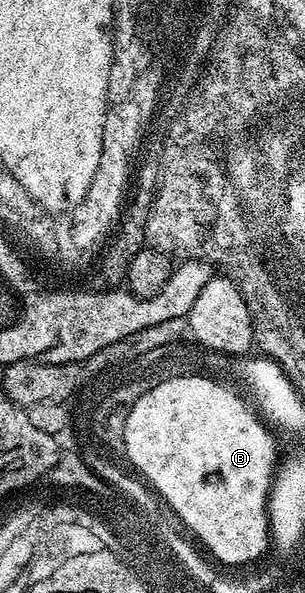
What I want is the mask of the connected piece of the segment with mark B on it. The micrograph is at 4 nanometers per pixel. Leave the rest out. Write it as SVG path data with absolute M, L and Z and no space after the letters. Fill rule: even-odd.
M187 373L184 377L174 377L170 381L162 381L158 385L150 387L149 391L142 393L140 397L132 403L125 421L125 431L122 438L124 451L128 454L128 459L141 471L143 482L150 485L151 490L170 510L180 519L183 526L193 531L202 542L208 546L207 554L217 563L252 563L255 564L260 554L270 547L269 521L268 521L268 496L272 488L273 475L276 474L278 466L278 456L276 457L276 443L272 440L272 435L260 424L261 416L255 410L251 411L234 392L228 387L223 387L220 383L215 383L204 373Z

